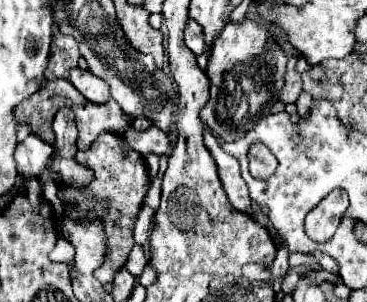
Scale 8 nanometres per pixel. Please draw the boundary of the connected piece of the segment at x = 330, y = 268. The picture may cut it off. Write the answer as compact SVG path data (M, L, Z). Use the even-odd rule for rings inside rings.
M317 250L312 253L312 255L321 262L321 266L323 266L327 272L332 274L338 273L338 263L333 258L329 258L329 254L323 254L323 252Z

